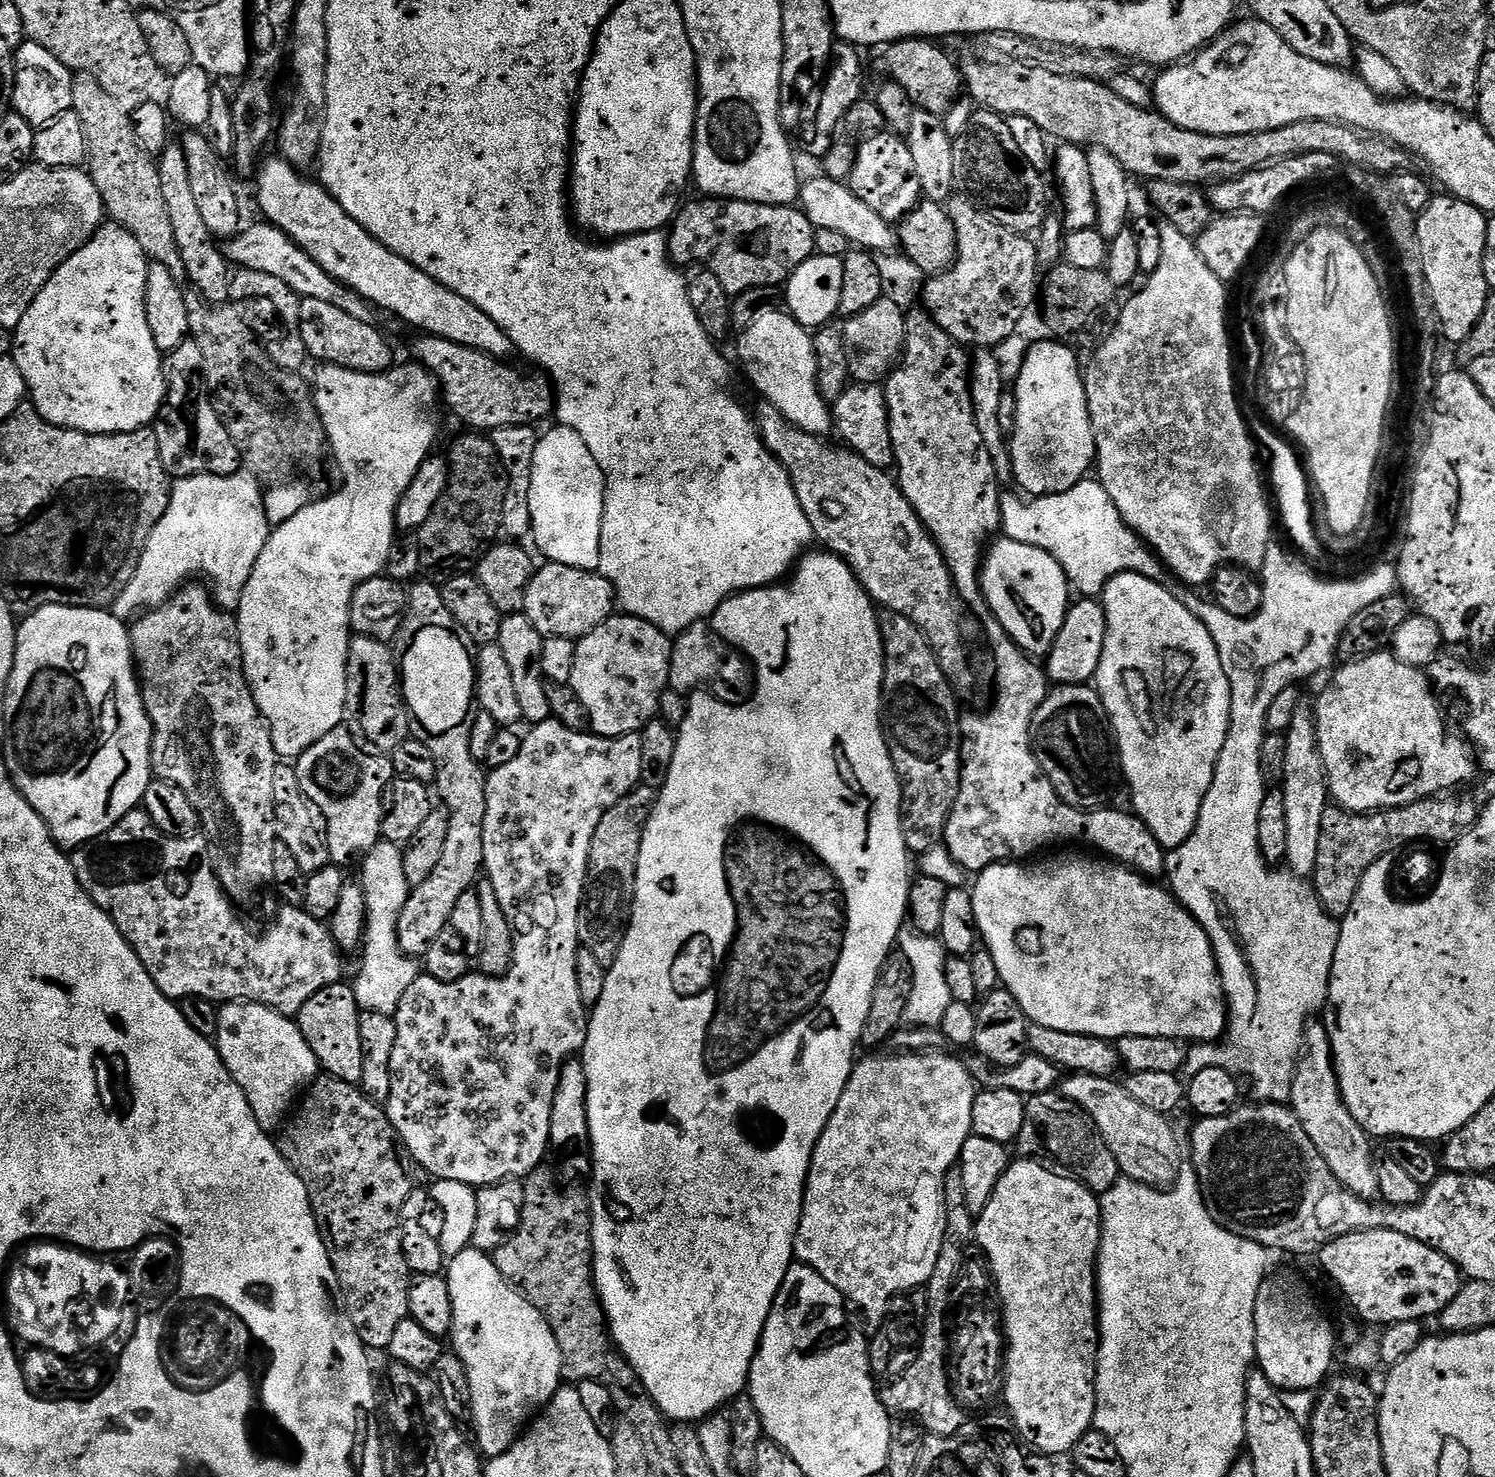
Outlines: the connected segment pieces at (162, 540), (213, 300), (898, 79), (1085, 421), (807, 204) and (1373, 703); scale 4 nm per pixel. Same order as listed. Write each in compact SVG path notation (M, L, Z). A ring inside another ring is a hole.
M244 470L229 476L177 479L172 485L170 506L164 508L158 526L150 530L134 578L126 582L126 590L122 590L111 605L112 615L125 622L131 621L132 612L143 614L165 604L177 589L193 578L207 581L221 609L235 610L240 604L242 590L246 590L246 582L250 582L254 562L258 562L258 554L262 554L270 535L264 492L259 483L255 475Z
M176 142L169 143L158 157L158 167L162 182L162 202L166 202L166 210L170 216L170 230L174 232L174 238L178 242L178 254L182 254L182 266L187 283L192 283L209 305L223 304L229 299L230 262L221 249L220 252L216 249L217 241L194 203L194 193L190 190L190 174L186 170L183 147Z
M917 38L915 40L898 40L894 44L889 44L883 49L884 52L884 68L889 72L891 83L902 86L902 90L909 98L913 105L919 106L921 109L928 109L929 112L943 113L943 108L948 107L952 99L956 96L956 91L961 91L962 76L958 71L958 64L951 60L942 49L939 43L933 42L928 38Z
M1051 339L1040 340L1024 352L1021 372L1014 381L1016 428L1010 433L1012 475L1032 498L1070 490L1089 475L1096 459L1082 368L1080 372L1080 364L1067 343Z
M820 174L817 180L805 179L800 186L798 204L804 217L810 221L813 228L838 230L838 234L845 236L849 245L855 246L857 249L879 254L879 252L888 252L891 248L897 247L898 236L889 221L874 214L874 210L870 210L870 206L866 206L859 200L850 191L847 183L841 182L839 179L829 178L824 174Z
M1381 650L1378 652L1371 652L1369 656L1361 656L1351 662L1345 663L1343 665L1345 668L1337 667L1335 669L1336 677L1333 678L1332 681L1328 684L1328 689L1325 690L1324 693L1320 696L1320 701L1317 704L1314 704L1314 715L1316 718L1316 737L1318 738L1318 750L1320 751L1320 757L1322 758L1322 762L1324 763L1324 770L1328 778L1328 791L1330 793L1331 799L1335 801L1339 807L1343 808L1345 812L1359 812L1361 814L1367 814L1369 812L1379 812L1381 810L1387 810L1389 808L1401 808L1402 806L1406 806L1407 804L1412 804L1415 800L1427 800L1429 798L1436 798L1439 797L1441 794L1448 794L1451 793L1453 790L1460 790L1456 788L1460 788L1463 784L1468 784L1471 782L1472 779L1475 778L1476 772L1478 773L1478 764L1477 761L1474 759L1473 753L1470 751L1469 745L1465 743L1463 739L1455 740L1454 737L1448 736L1448 728L1444 725L1444 720L1440 717L1440 704L1436 701L1437 693L1434 691L1432 693L1432 688L1428 685L1428 680L1426 677L1423 676L1421 669L1419 667L1413 666L1411 664L1404 664L1402 661L1396 657L1391 651L1388 650Z

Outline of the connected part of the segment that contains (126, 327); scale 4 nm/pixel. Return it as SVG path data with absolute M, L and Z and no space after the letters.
M105 223L42 286L30 310L14 329L11 357L28 387L40 417L79 432L133 432L147 428L166 402L162 353L146 322L146 274L149 259L121 224Z

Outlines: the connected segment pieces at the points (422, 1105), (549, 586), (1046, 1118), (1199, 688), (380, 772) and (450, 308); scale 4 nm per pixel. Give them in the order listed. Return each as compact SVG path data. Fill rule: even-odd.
M555 718L541 720L533 723L532 728L521 739L520 749L510 762L506 762L506 766L498 766L491 769L487 773L484 785L486 786L486 822L482 830L482 850L484 851L483 875L490 882L490 886L494 886L494 894L498 894L498 906L502 906L502 914L506 914L506 918L512 927L512 937L514 938L514 954L512 955L512 964L508 968L505 976L485 976L483 974L469 974L463 976L461 980L454 983L438 982L433 976L421 974L416 977L414 986L410 986L410 990L406 990L406 994L402 994L402 1002L398 1006L396 1015L396 1037L394 1038L394 1054L390 1054L390 1098L386 1105L386 1111L390 1122L394 1126L394 1130L400 1135L400 1144L403 1151L409 1157L413 1156L426 1171L436 1180L449 1180L450 1182L462 1182L468 1184L474 1189L484 1188L487 1184L497 1184L503 1180L520 1180L530 1175L534 1169L541 1167L545 1163L544 1155L550 1152L552 1139L550 1138L550 1110L554 1104L554 1090L557 1086L557 1080L560 1077L560 1069L564 1063L573 1059L577 1054L583 1053L586 1034L588 1033L588 1021L586 1019L586 1005L582 997L578 994L578 976L576 974L576 953L580 948L580 939L578 938L578 914L580 913L580 903L584 897L584 889L588 882L588 855L590 854L590 842L594 838L594 830L598 830L598 822L602 822L602 814L606 814L606 810L610 810L610 806L614 806L625 794L632 791L633 788L640 784L640 775L642 774L642 738L639 734L631 736L615 736L614 739L605 736L594 736L591 731L577 730L575 728L567 728Z
M544 562L533 571L532 580L526 586L523 615L538 630L541 637L567 636L579 638L606 622L614 612L614 589L612 583L601 576L599 571L587 572L574 566Z
M1052 1094L1033 1096L1025 1103L1024 1121L1019 1138L1014 1141L1021 1157L1037 1160L1065 1176L1085 1184L1090 1191L1103 1194L1121 1179L1122 1173L1114 1154L1106 1146L1100 1131L1087 1116L1076 1110L1063 1112L1056 1108L1057 1097Z
M1118 573L1105 586L1102 603L1108 629L1094 684L1108 712L1122 776L1132 787L1131 807L1154 834L1160 847L1171 850L1190 838L1202 802L1214 782L1216 763L1222 746L1226 746L1230 727L1230 682L1206 626L1193 612L1186 610L1182 602L1173 598L1165 585L1138 573Z
M348 726L330 730L330 734L318 738L314 746L310 746L294 760L296 777L304 797L322 817L326 829L328 859L336 866L349 866L356 859L357 863L376 844L381 843L386 811L382 801L394 779L391 759L384 754L363 752L356 745L354 732L353 736Z
M265 159L258 168L260 208L264 211L263 219L267 223L273 224L275 228L282 229L298 247L307 250L310 258L314 258L314 262L318 262L318 266L322 266L322 270L326 270L326 274L342 281L346 287L353 288L358 294L362 294L362 298L366 298L377 308L390 310L390 314L402 318L409 329L421 328L419 330L421 333L446 338L455 344L484 352L487 356L504 358L507 357L507 352L513 351L508 335L493 320L486 318L486 314L482 314L482 310L478 310L478 306L466 302L466 298L454 294L449 288L442 286L434 278L430 278L428 274L391 252L389 248L382 246L367 230L358 226L350 218L350 214L346 214L346 210L342 210L342 206L338 206L338 202L324 189L323 184L315 179L312 179L313 181L307 180L304 177L307 175L301 174L293 168L287 160L275 159Z

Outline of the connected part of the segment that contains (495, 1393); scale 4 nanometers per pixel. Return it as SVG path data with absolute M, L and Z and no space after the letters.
M471 1246L466 1251L459 1252L447 1261L446 1279L450 1286L450 1302L454 1306L451 1347L466 1366L466 1374L470 1378L470 1424L476 1427L474 1440L479 1451L485 1457L491 1458L510 1450L510 1446L520 1436L525 1425L562 1387L562 1354L543 1312L524 1299L524 1295L509 1284L489 1253L479 1252Z

